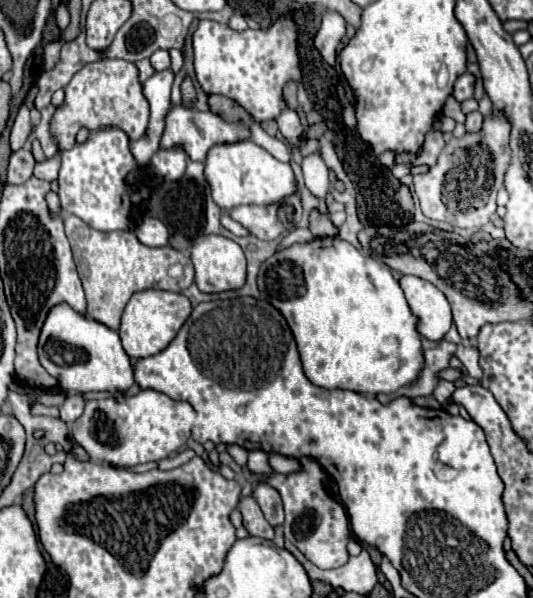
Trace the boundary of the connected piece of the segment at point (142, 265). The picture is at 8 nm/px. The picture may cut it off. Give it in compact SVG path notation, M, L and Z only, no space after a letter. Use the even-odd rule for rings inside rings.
M67 214L63 218L65 222L65 234L69 238L71 250L73 250L73 260L77 264L79 278L83 282L83 290L87 294L87 316L109 326L111 330L119 330L121 324L121 314L125 310L125 304L129 298L147 288L161 288L161 290L171 290L171 292L181 292L193 284L193 264L191 260L171 248L149 248L141 244L135 236L135 232L125 230L125 232L97 232L89 228L87 224L81 224L77 216ZM173 264L183 266L183 274L173 278L169 276L169 268Z

